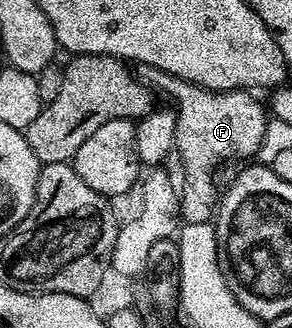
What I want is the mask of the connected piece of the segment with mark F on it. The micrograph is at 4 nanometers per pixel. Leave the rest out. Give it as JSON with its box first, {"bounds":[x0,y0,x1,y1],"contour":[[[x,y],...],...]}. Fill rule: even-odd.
{"bounds":[136,65,270,223],"contour":[[[137,65],[136,77],[139,82],[151,90],[163,88],[163,90],[174,96],[176,105],[176,136],[174,137],[174,148],[177,158],[182,162],[184,172],[184,186],[179,189],[179,217],[185,223],[206,223],[213,219],[216,212],[218,191],[214,188],[212,174],[222,163],[232,158],[254,157],[261,151],[263,138],[266,135],[267,124],[270,121],[265,105],[262,105],[251,95],[251,91],[245,90],[208,90],[194,82],[184,81],[180,77],[173,77],[156,68],[154,65]]]}

